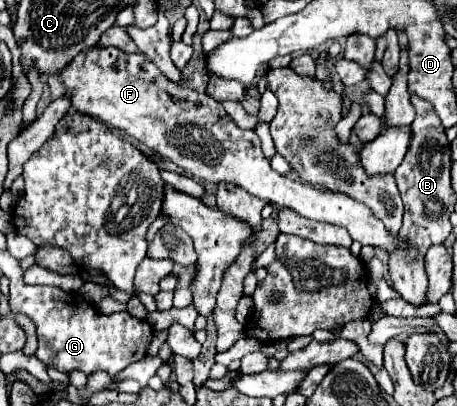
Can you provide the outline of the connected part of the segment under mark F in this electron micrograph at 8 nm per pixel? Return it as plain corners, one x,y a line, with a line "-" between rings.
91,47
81,57
73,59
59,77
67,85
67,93
73,95
71,101
79,113
91,115
97,121
107,123
109,129
135,137
161,157
179,165
185,175
201,179
201,183
239,185
247,193
277,207
289,207
307,219
341,225
363,245
383,247
389,253
401,245
401,241
391,237
385,231
385,225
363,203
341,193
293,181
273,171
261,153
261,141
253,129
239,129
219,101
169,81
141,53
127,55
113,47

